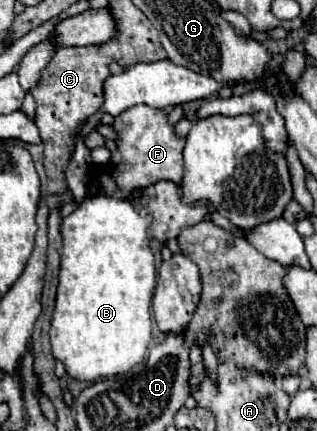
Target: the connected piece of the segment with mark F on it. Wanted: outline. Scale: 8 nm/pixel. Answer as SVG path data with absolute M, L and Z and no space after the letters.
M132 106L122 112L122 116L116 116L114 130L120 136L118 150L112 154L112 164L116 170L108 170L108 174L102 174L98 182L88 188L88 192L102 190L106 196L130 198L134 188L148 188L158 180L172 180L176 184L182 182L184 138L176 136L174 128L168 126L166 114L162 110L150 106Z

